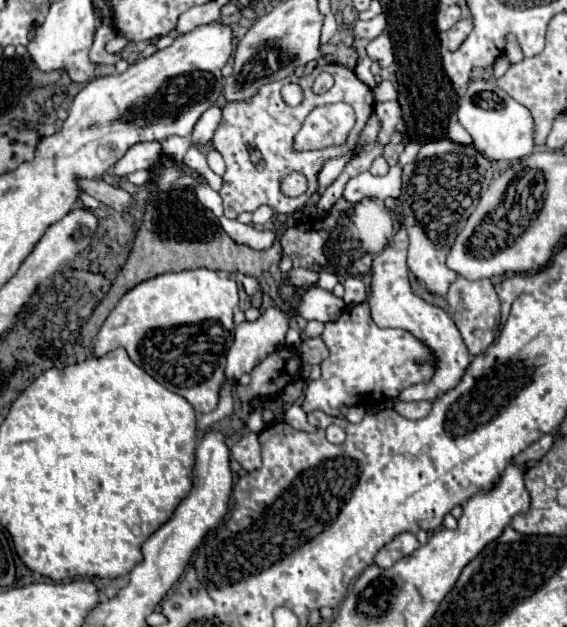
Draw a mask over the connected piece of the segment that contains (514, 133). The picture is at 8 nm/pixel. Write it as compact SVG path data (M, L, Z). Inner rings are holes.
M494 79L472 81L468 85L466 97L460 101L460 107L458 107L458 121L470 133L474 147L490 161L522 159L534 151L534 121L532 121L530 111L518 101L514 101L512 97L508 97L508 93L504 93L498 85L494 85ZM484 91L494 93L500 99L500 107L484 109L480 105L480 99L482 99L480 93Z

